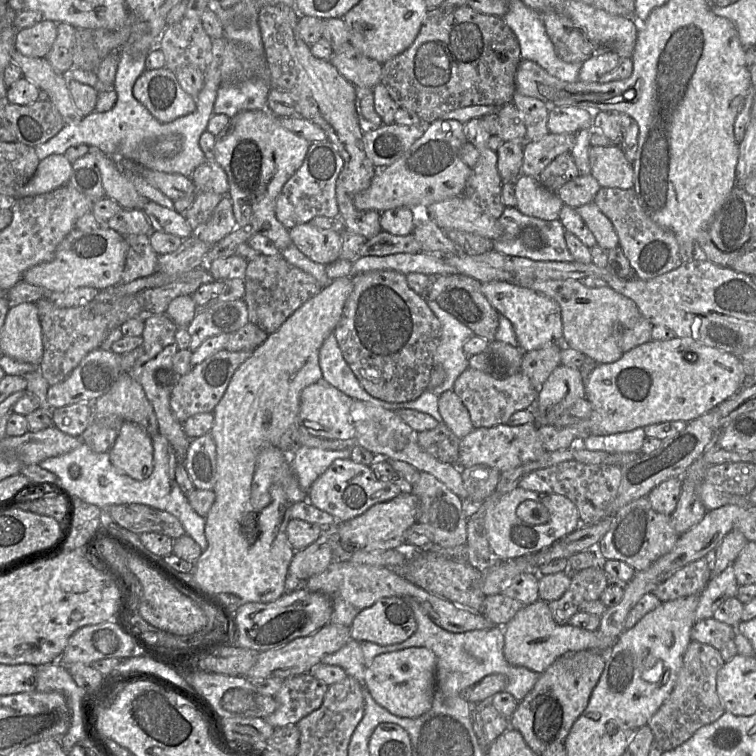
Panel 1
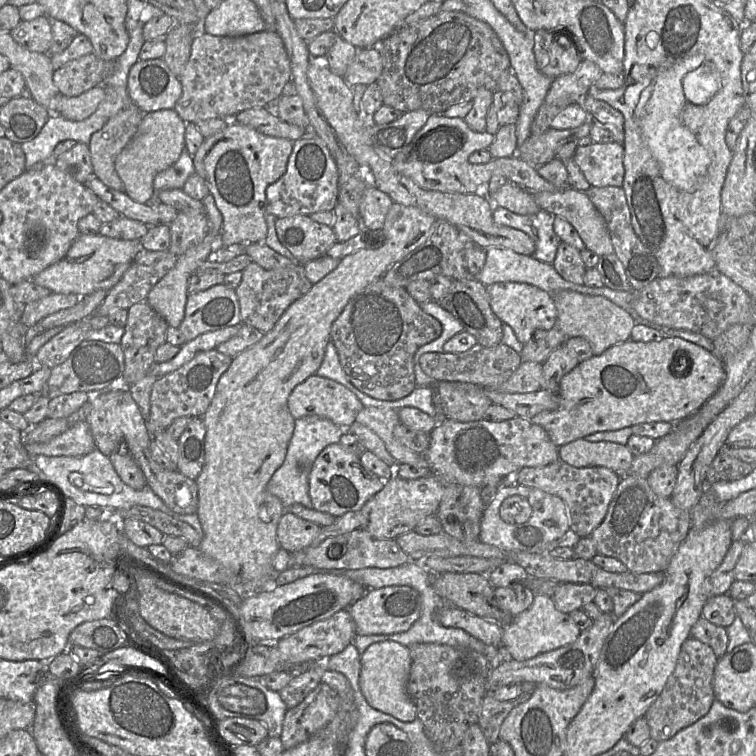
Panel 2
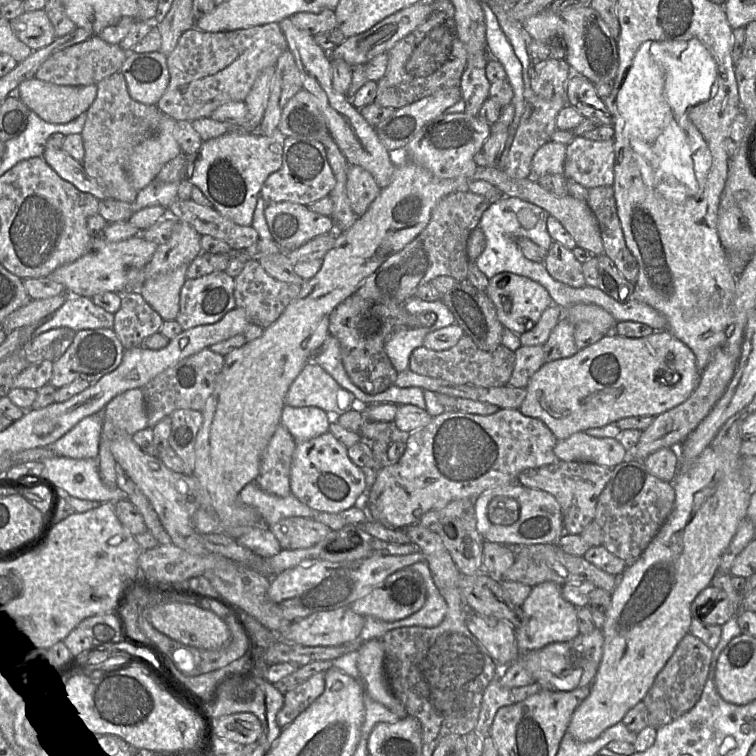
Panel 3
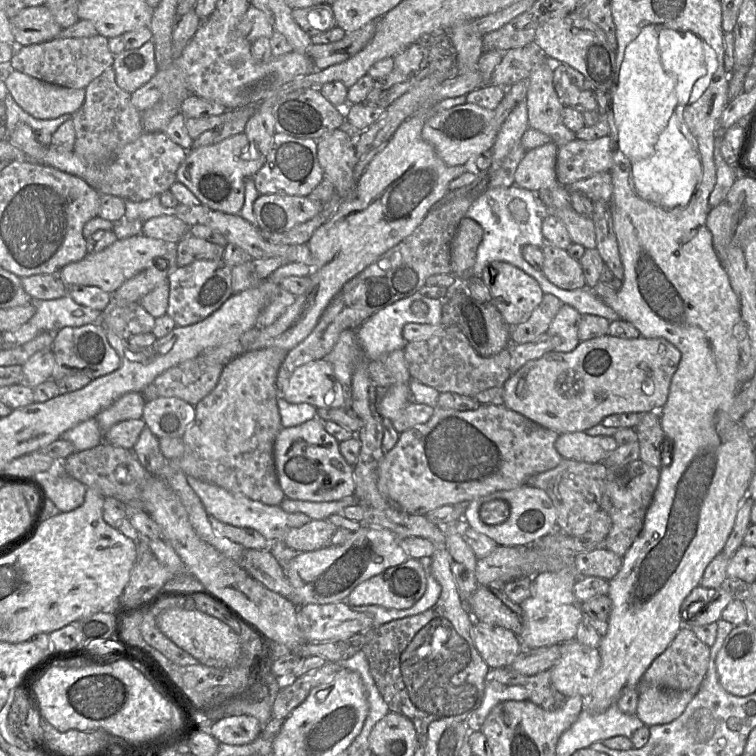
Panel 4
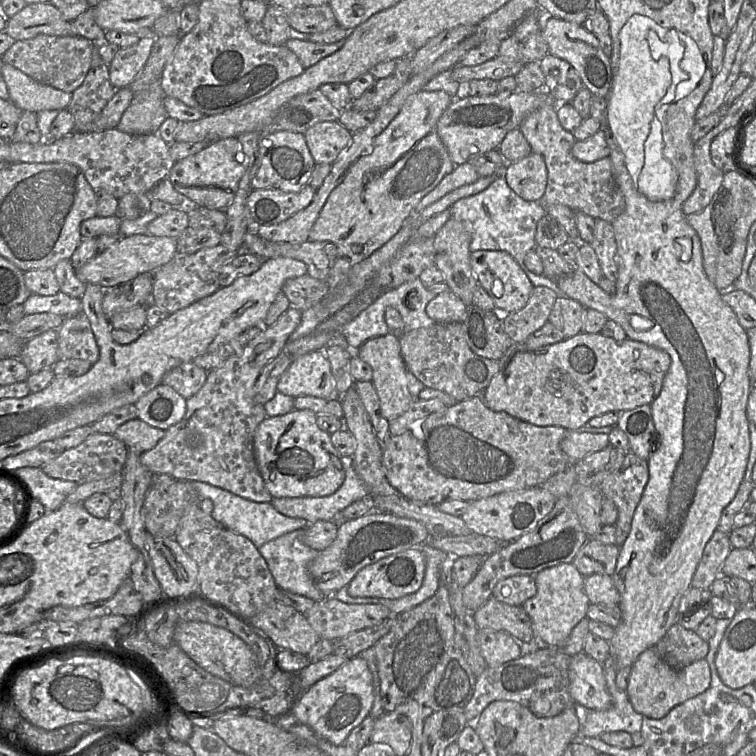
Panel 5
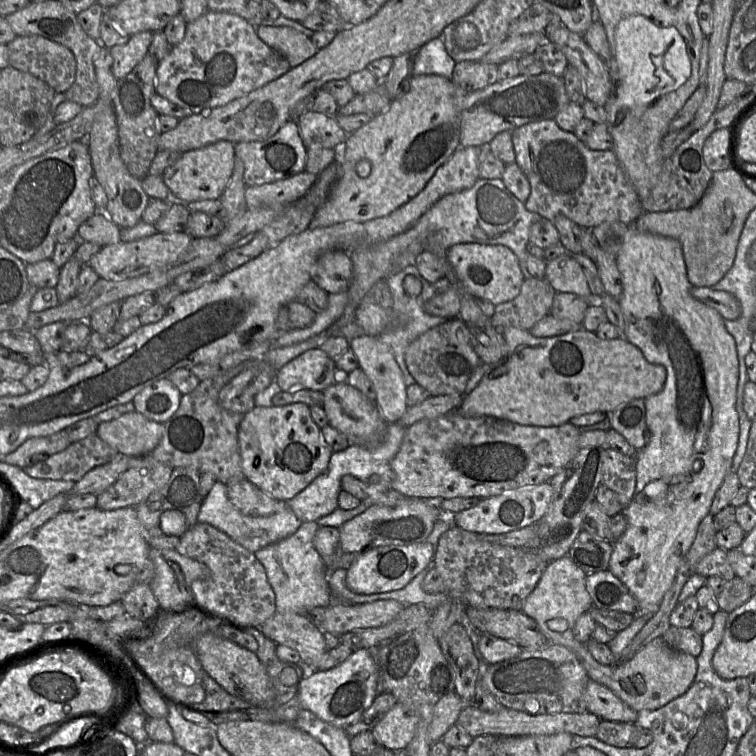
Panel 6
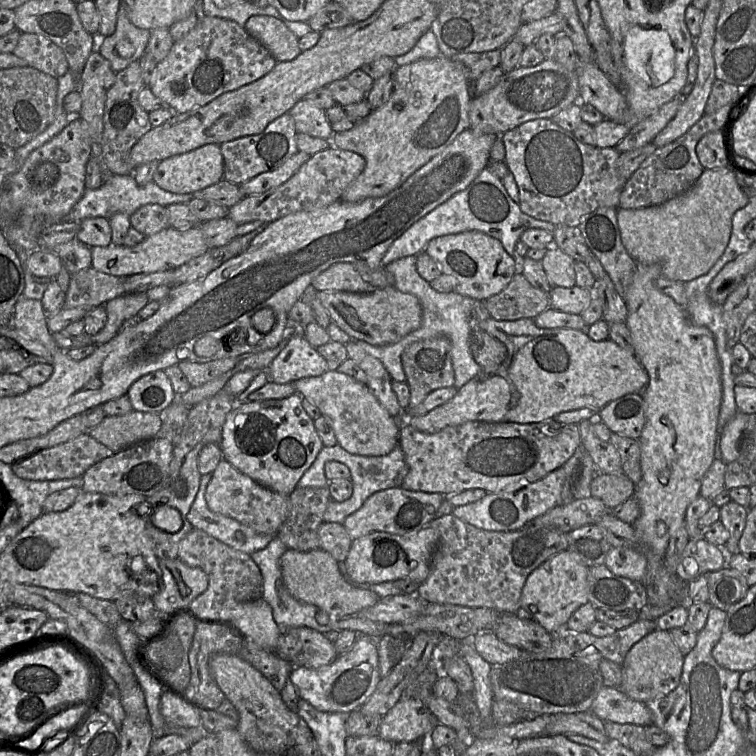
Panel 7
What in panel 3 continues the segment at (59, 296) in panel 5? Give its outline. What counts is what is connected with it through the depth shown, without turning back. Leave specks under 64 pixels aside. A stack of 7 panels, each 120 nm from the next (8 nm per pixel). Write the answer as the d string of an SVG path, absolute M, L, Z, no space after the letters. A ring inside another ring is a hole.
M68 294L63 305L52 315L42 319L33 337L56 328L77 332L87 329L112 329L113 314L95 305L89 297Z

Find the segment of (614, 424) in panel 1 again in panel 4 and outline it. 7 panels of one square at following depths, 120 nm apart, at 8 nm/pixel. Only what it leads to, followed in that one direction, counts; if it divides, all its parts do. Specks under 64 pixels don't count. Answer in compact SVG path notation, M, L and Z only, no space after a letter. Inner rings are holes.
M607 334L581 341L571 352L551 351L527 362L503 384L503 405L560 435L582 432L613 414L660 412L680 361L680 350L664 338L622 339Z

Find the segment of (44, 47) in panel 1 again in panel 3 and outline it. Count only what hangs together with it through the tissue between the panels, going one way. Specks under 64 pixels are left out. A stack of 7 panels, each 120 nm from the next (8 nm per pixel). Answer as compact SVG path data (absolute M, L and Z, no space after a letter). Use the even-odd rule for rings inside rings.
M45 9L24 12L12 20L10 26L18 39L32 51L49 46L56 38L54 27Z

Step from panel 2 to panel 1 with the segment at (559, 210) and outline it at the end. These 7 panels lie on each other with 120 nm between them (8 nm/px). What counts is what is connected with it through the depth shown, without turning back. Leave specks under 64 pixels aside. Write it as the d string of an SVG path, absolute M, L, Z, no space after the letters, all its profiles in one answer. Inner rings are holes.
M594 202L575 209L593 233L598 246L607 250L618 246L619 238L613 224Z

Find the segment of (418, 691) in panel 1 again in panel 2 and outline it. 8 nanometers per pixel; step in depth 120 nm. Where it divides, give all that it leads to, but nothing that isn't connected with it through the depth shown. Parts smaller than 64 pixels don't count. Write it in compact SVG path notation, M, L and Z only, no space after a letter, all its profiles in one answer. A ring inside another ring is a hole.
M395 641L371 644L360 657L361 671L359 686L368 704L374 709L389 714L403 722L417 719L417 710L406 692L411 657L409 647Z

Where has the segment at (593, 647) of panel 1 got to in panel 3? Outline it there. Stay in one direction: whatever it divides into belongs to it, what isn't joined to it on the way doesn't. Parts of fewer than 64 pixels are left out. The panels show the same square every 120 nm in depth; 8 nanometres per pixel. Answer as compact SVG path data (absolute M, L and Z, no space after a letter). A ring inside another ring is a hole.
M543 582L534 586L530 595L520 606L522 623L515 629L516 644L520 652L539 650L548 644L566 642L579 635L577 609L566 601L561 593L562 586L554 582Z

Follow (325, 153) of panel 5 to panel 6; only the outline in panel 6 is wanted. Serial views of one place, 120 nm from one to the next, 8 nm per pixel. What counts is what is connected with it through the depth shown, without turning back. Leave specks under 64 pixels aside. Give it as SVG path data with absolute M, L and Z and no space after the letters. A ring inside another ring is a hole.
M306 112L296 119L299 135L306 148L339 149L348 134L335 117L319 112Z

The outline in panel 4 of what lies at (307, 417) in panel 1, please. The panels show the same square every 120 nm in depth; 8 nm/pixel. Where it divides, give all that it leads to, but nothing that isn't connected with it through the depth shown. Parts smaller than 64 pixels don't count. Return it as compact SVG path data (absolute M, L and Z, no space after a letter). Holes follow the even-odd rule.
M324 358L296 368L281 396L289 403L308 403L316 408L346 405L342 385L335 377L332 365Z

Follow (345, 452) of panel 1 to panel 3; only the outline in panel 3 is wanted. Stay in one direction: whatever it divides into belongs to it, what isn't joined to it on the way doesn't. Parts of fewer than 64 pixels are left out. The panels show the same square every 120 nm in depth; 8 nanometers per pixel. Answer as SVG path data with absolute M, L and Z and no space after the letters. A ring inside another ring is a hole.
M285 405L282 410L282 424L289 431L291 436L298 442L303 442L329 432L330 423L334 421L330 414L318 407L291 407ZM256 482L248 483L242 488L239 498L260 513L263 526L266 527L289 517L312 518L315 513L293 494L276 496L261 489Z

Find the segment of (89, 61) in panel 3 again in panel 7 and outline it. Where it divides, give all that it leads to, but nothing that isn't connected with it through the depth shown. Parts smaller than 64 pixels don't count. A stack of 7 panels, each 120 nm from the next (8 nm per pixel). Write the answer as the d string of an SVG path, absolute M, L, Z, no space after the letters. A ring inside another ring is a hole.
M22 33L13 54L24 59L29 67L56 79L69 71L63 50L41 35Z

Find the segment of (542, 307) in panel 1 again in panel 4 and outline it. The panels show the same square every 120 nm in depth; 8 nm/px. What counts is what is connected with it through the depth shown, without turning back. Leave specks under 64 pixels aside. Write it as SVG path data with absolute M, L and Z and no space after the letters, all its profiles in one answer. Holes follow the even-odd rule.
M494 261L481 276L505 322L514 327L529 319L541 303L544 292L538 282L514 265Z

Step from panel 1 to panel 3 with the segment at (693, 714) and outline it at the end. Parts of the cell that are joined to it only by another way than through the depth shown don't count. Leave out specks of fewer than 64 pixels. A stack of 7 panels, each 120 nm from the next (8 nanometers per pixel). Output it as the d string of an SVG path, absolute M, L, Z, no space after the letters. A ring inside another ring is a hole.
M690 632L679 641L672 656L658 673L643 699L650 726L658 729L669 724L696 705L709 675L712 653L713 650Z

